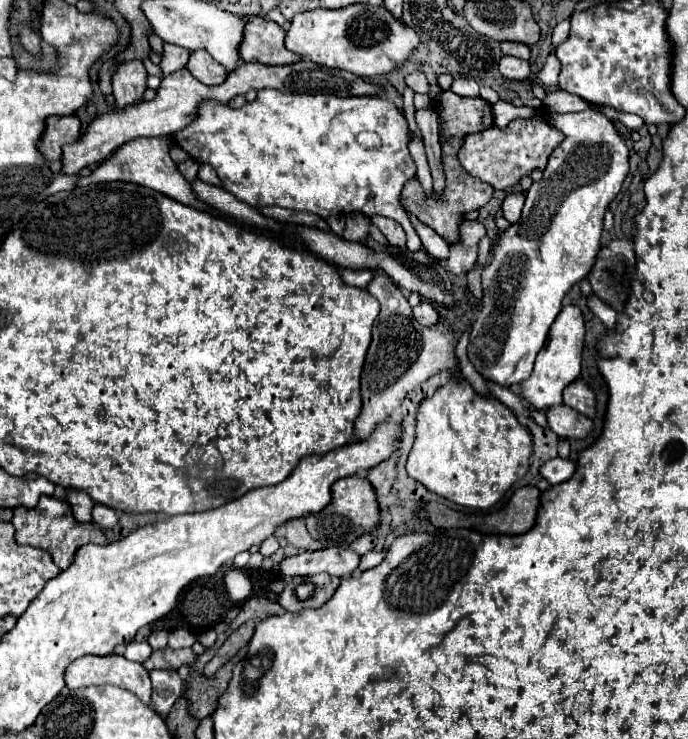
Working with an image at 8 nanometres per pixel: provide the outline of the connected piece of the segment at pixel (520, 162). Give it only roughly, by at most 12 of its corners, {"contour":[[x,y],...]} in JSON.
{"contour":[[514,120],[464,136],[470,176],[506,190],[544,168],[562,134]]}

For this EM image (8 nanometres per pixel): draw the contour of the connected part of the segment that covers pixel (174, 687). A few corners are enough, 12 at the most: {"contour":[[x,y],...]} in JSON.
{"contour":[[152,670],[152,706],[166,716],[184,694],[176,670]]}

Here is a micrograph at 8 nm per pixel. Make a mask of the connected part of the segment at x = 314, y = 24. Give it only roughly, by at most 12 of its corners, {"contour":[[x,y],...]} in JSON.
{"contour":[[384,6],[296,14],[286,48],[360,78],[392,72],[418,34]]}

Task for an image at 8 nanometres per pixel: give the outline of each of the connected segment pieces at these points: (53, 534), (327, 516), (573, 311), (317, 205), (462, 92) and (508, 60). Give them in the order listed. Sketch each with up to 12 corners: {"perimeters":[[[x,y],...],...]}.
{"perimeters":[[[42,496],[16,506],[18,544],[48,550],[66,570],[88,542],[106,544],[94,522],[76,522],[68,502]],[[340,478],[332,502],[306,516],[324,548],[348,548],[378,526],[366,478]],[[566,304],[522,396],[540,412],[562,404],[580,374],[582,310]],[[378,96],[202,100],[178,146],[254,208],[402,224],[406,118]],[[454,78],[450,90],[462,97],[480,96],[476,80]],[[502,56],[498,70],[508,80],[528,80],[530,64]]]}

